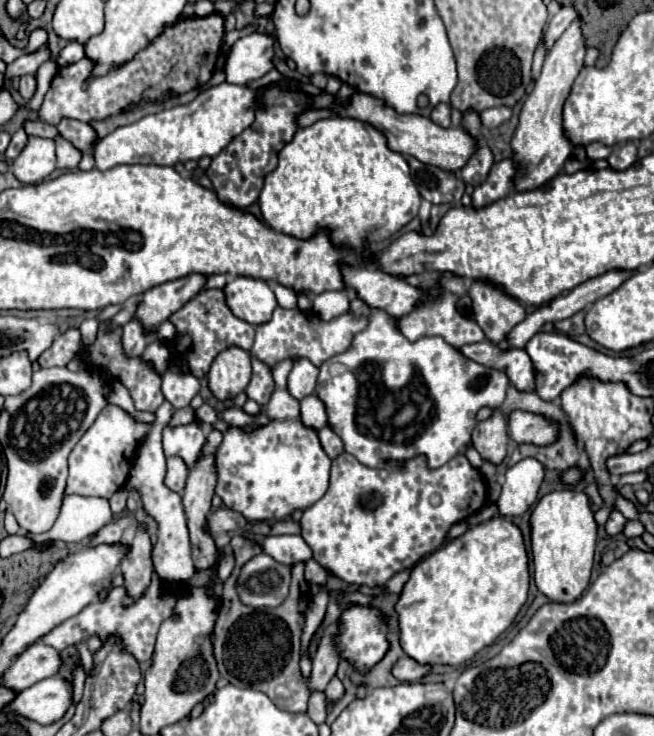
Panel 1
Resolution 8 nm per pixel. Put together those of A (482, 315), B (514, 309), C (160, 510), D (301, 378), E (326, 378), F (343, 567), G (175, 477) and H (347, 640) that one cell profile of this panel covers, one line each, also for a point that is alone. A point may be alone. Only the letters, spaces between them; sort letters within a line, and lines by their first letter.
A B
C
D
E
F
G
H

